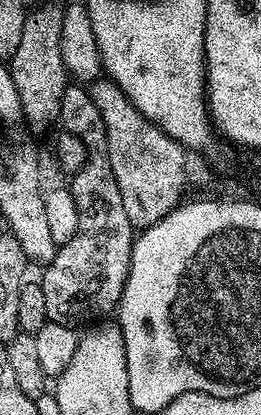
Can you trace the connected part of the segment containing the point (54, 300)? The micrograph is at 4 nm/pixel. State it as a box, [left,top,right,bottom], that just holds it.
[39,85,135,328]

